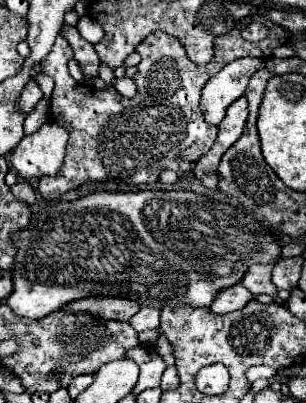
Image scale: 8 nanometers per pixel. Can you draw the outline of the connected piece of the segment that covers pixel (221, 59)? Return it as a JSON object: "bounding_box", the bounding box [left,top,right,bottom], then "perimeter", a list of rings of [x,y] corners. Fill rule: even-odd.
{"bounding_box":[38,20,290,200],"perimeter":[[[266,20],[268,26],[268,36],[260,42],[248,42],[240,36],[244,24],[236,24],[236,28],[232,32],[228,32],[226,36],[220,36],[214,44],[216,52],[210,64],[206,66],[196,66],[188,60],[182,44],[166,34],[166,32],[154,32],[150,36],[146,36],[136,52],[142,54],[142,62],[138,64],[138,74],[134,76],[136,84],[138,84],[138,94],[134,98],[124,98],[120,96],[114,88],[106,88],[106,90],[96,90],[92,86],[86,84],[78,84],[72,80],[72,76],[68,74],[68,60],[72,58],[72,48],[68,44],[68,40],[64,40],[64,36],[58,36],[52,52],[44,58],[42,62],[42,74],[50,76],[54,80],[54,92],[50,98],[50,120],[60,124],[62,128],[68,130],[70,138],[68,138],[68,146],[66,146],[66,158],[64,158],[64,166],[60,170],[60,174],[56,176],[44,176],[40,178],[38,184],[38,192],[44,200],[58,200],[62,194],[76,190],[82,184],[92,184],[92,182],[126,182],[130,186],[138,186],[138,184],[152,184],[158,180],[160,172],[166,168],[172,168],[174,172],[180,170],[180,160],[192,160],[192,164],[196,164],[200,160],[200,156],[204,156],[204,152],[208,152],[214,144],[214,138],[218,134],[218,128],[208,124],[200,112],[200,94],[202,94],[202,86],[206,84],[206,80],[210,80],[214,74],[218,74],[228,62],[242,58],[242,56],[254,56],[254,58],[270,58],[272,50],[288,44],[290,42],[290,32],[272,24],[270,20]]]}

